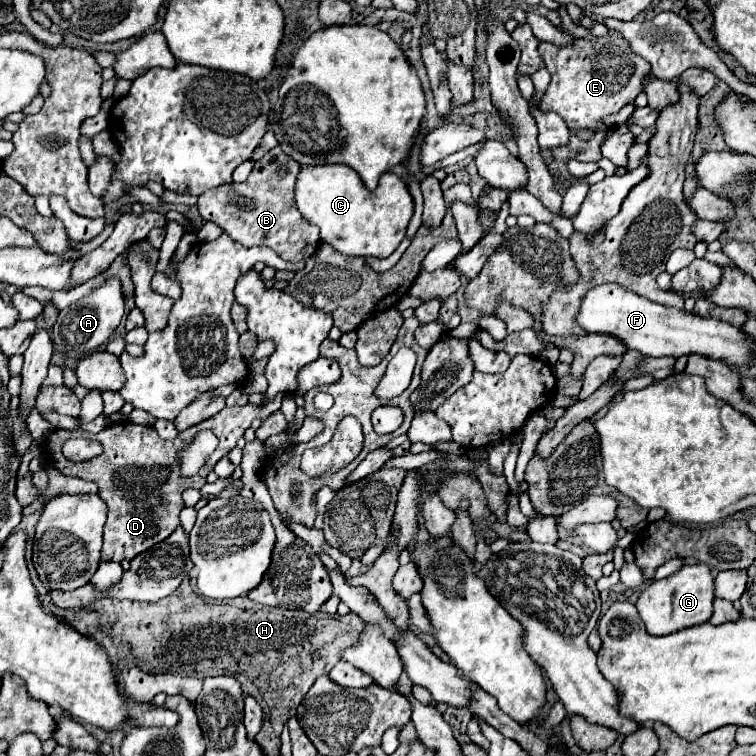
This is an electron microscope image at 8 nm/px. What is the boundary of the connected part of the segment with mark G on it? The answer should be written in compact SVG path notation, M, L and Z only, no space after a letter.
M698 563L698 565L684 565L674 575L650 583L640 593L636 607L650 635L670 635L694 625L708 623L712 617L712 603L714 603L714 577L706 565Z

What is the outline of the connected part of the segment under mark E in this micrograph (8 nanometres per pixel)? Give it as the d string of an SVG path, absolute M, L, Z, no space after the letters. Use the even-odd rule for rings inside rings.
M610 31L608 37L576 39L572 47L556 47L552 43L540 43L538 53L544 59L544 67L552 75L546 95L538 109L542 113L558 113L570 129L570 141L560 147L548 149L554 159L568 161L598 161L600 145L614 133L614 127L602 119L618 113L626 103L634 101L642 91L642 77L648 73L648 63L638 55L632 55L626 39L618 31ZM578 131L592 131L592 137L580 139Z

